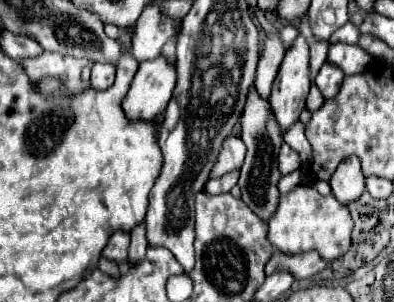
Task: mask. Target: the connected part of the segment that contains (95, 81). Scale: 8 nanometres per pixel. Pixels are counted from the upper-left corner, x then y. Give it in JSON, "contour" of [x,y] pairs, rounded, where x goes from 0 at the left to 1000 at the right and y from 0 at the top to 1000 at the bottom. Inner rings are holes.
{"contour":[[[241,209],[231,222],[231,288],[236,295],[266,301],[266,288],[282,288],[287,268],[292,268],[292,215]]]}

